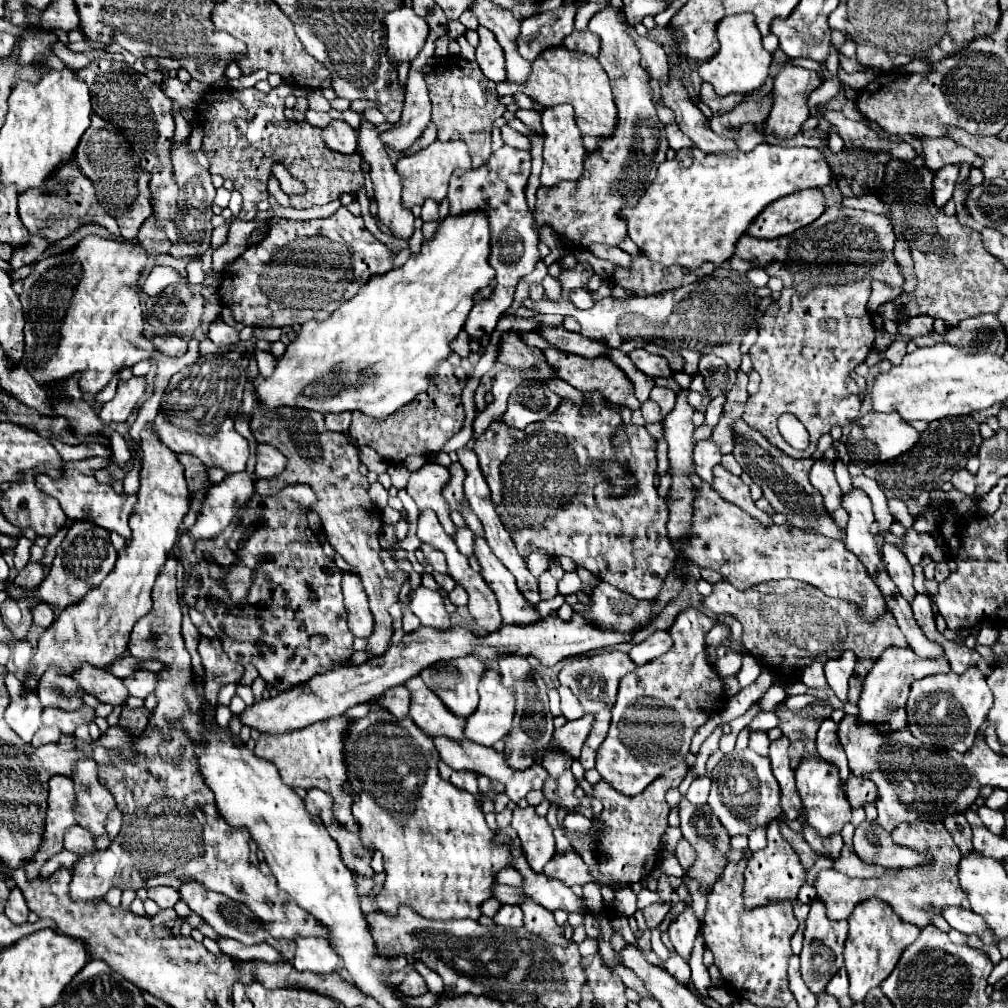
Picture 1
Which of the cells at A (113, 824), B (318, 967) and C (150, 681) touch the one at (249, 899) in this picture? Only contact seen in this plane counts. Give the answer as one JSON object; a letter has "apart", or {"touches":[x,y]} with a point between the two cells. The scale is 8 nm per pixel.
{"A":{"touches":[122,821]},"B":{"touches":[309,936]},"C":{"touches":[156,683]}}

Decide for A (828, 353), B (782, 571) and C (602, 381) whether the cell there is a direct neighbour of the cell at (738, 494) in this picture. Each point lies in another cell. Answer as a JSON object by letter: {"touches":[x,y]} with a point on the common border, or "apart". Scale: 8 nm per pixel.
{"A":"apart","B":{"touches":[739,506]},"C":"apart"}

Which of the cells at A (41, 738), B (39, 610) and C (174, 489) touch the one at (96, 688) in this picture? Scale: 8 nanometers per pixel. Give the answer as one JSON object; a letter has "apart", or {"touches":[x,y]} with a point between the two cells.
{"A":"apart","B":"apart","C":{"touches":[87,662]}}

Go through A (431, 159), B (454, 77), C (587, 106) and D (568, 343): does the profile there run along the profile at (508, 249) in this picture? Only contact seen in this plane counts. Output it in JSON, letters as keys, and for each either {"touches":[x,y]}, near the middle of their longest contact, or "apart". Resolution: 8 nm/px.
{"A":{"touches":[450,177]},"B":{"touches":[483,163]},"C":"apart","D":"apart"}

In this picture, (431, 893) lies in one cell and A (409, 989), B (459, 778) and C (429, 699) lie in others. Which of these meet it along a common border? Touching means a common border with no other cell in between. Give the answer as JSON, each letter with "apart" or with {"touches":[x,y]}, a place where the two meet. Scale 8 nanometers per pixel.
{"A":"apart","B":{"touches":[452,783]},"C":{"touches":[420,728]}}

